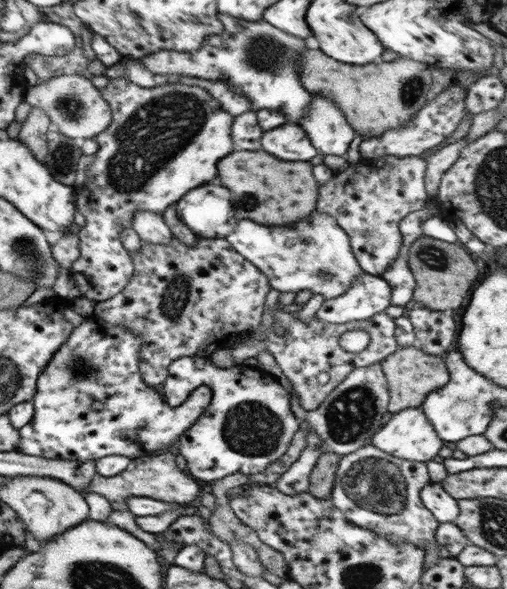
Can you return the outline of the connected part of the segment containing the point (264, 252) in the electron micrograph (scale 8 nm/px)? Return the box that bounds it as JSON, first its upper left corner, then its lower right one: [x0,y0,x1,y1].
[225,210,364,300]

